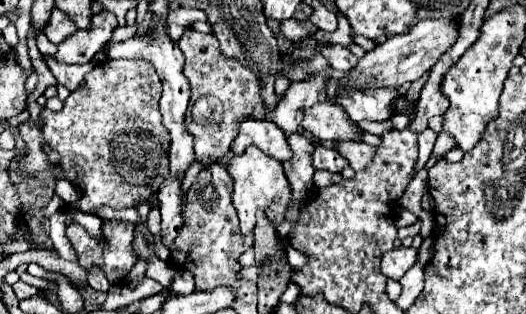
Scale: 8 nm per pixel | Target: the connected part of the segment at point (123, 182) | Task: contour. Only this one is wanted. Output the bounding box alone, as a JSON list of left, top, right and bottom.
[18,59,170,213]

